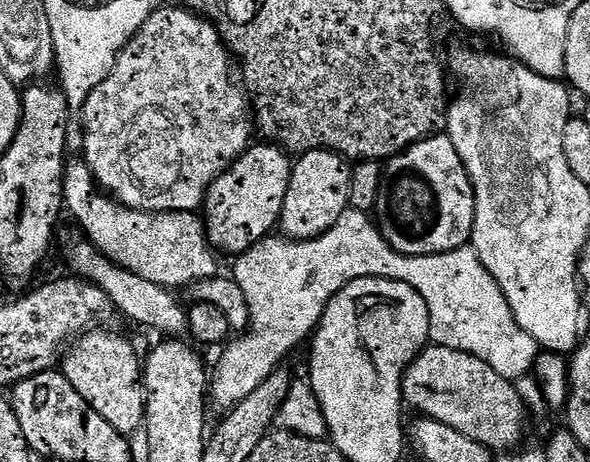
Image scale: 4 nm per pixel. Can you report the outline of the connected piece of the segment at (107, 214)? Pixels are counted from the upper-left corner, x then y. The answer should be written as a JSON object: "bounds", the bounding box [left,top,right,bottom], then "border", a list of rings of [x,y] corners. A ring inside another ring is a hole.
{"bounds":[64,159,217,291],"border":[[[83,159],[69,164],[64,171],[64,203],[67,212],[72,212],[74,220],[80,224],[85,238],[96,245],[112,260],[115,265],[134,271],[134,275],[142,275],[142,279],[150,279],[150,283],[158,283],[164,289],[180,291],[180,288],[191,287],[196,281],[205,281],[217,276],[216,253],[208,234],[204,232],[203,220],[195,212],[191,213],[147,213],[131,209],[118,201],[112,200],[103,192],[92,178],[90,167]]]}

